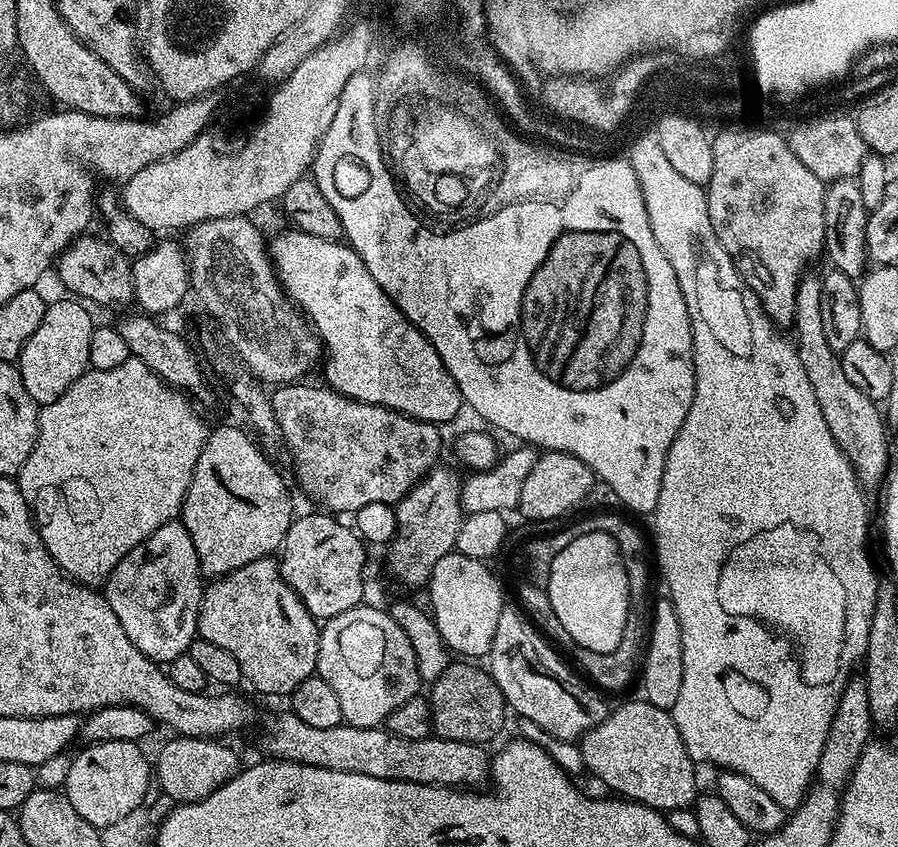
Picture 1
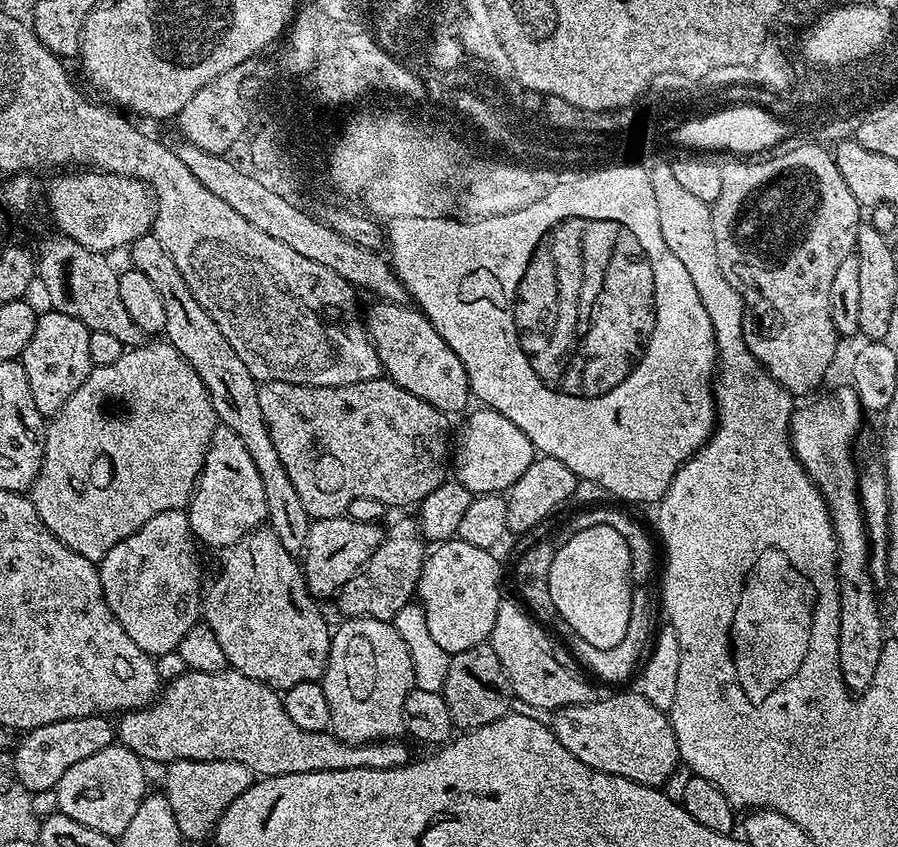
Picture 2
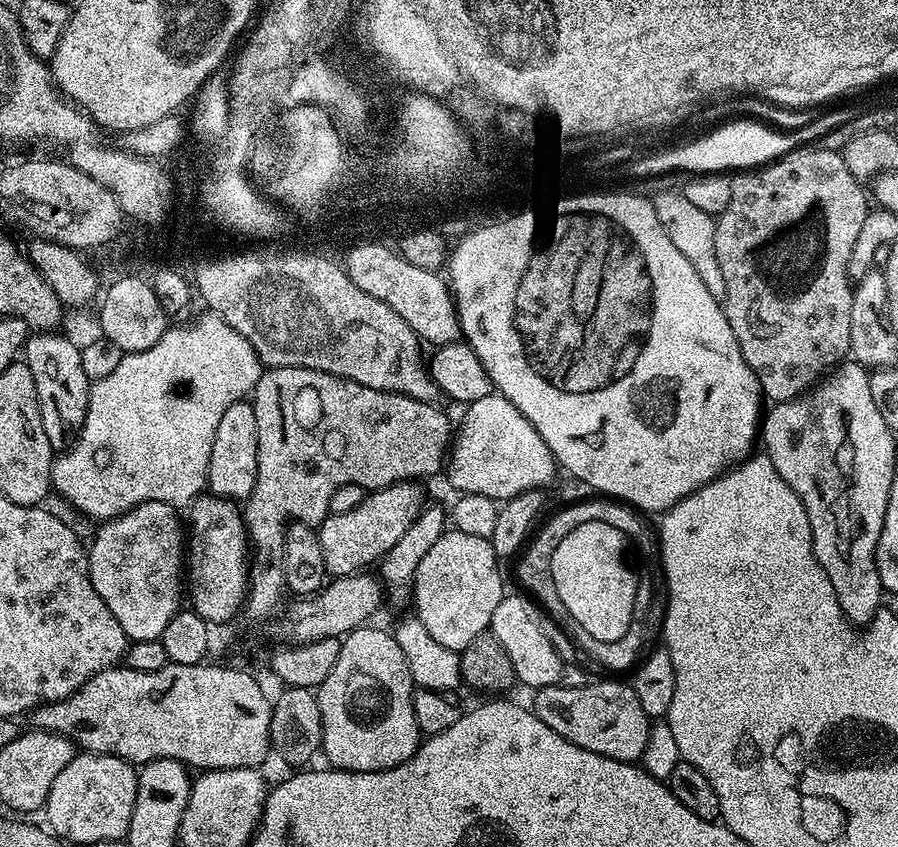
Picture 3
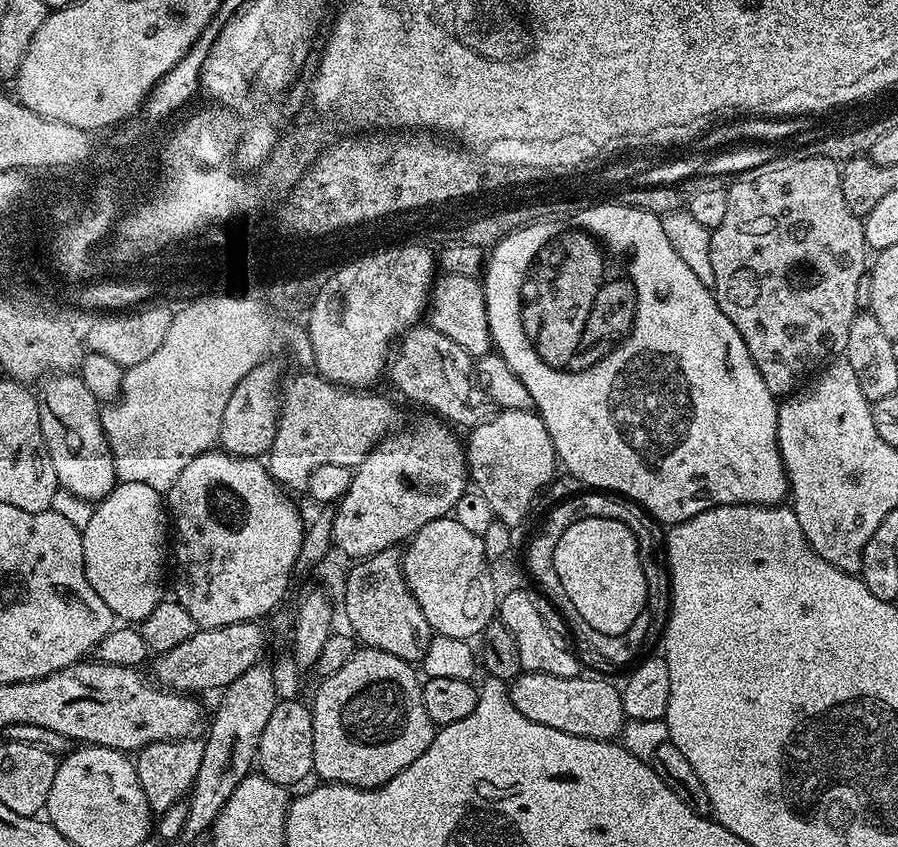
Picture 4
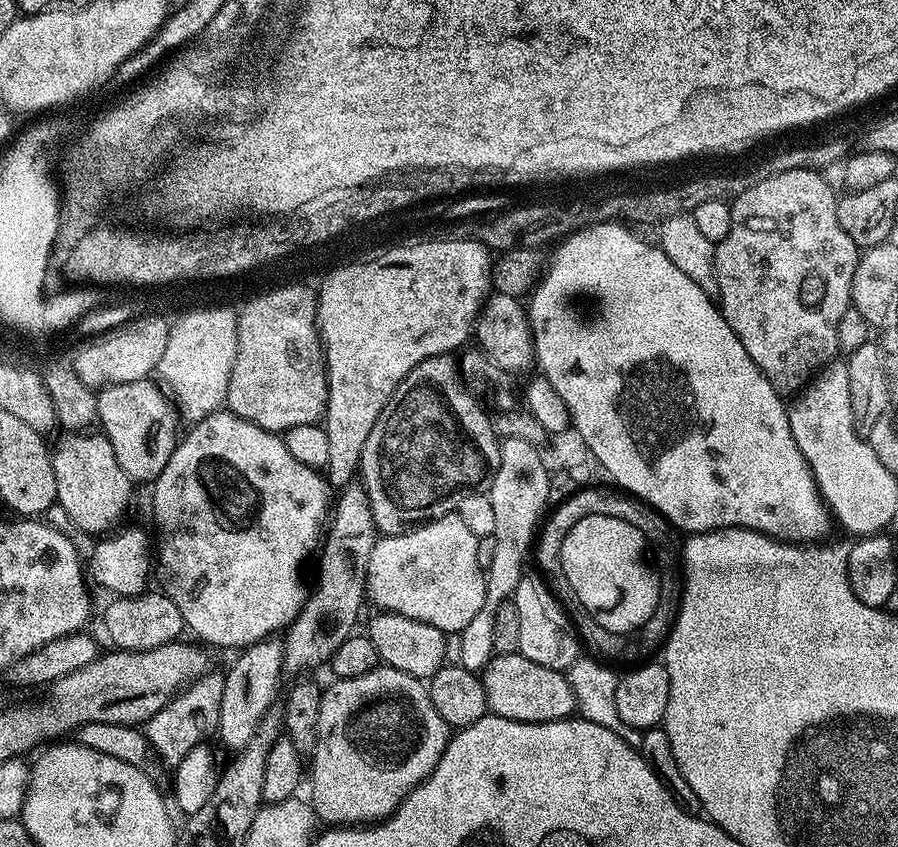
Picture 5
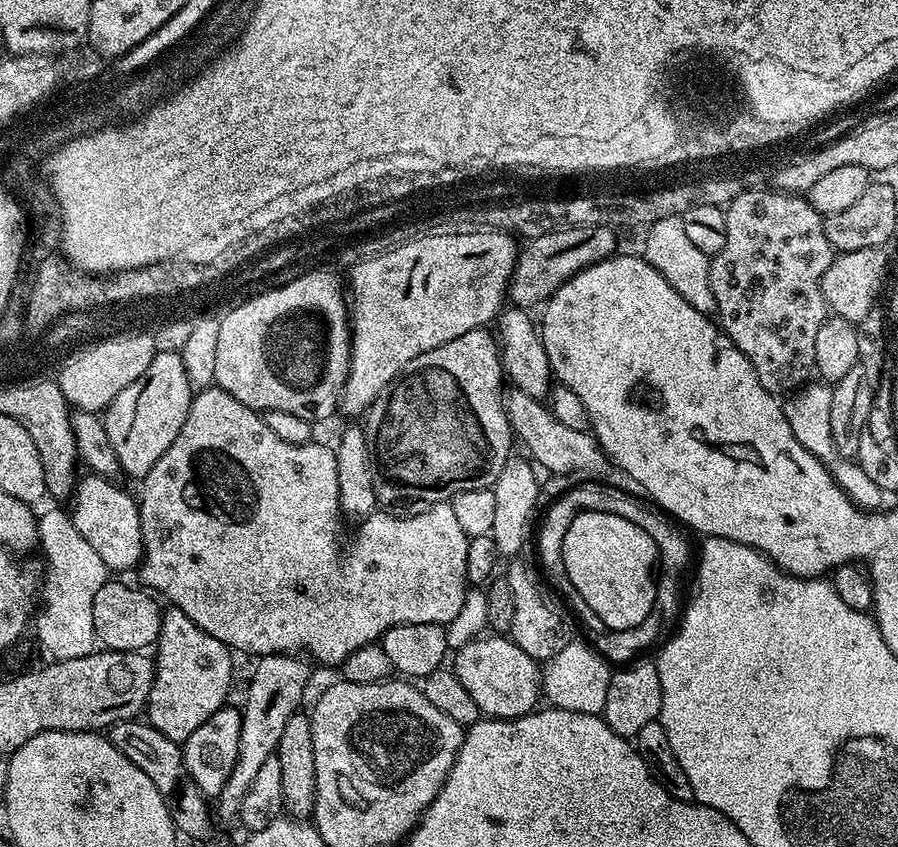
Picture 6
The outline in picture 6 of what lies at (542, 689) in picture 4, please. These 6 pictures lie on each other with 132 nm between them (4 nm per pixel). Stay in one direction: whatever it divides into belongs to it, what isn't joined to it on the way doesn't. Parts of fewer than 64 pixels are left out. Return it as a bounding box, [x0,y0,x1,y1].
[450,634,541,720]

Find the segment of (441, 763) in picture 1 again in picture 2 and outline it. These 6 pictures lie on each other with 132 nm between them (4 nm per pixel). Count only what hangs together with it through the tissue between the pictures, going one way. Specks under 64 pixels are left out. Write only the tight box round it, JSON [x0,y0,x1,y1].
[118,670,409,777]

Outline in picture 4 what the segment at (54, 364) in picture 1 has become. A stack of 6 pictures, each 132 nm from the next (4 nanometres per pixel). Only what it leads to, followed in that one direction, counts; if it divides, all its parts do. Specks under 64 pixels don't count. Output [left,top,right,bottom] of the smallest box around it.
[38,372,118,502]

